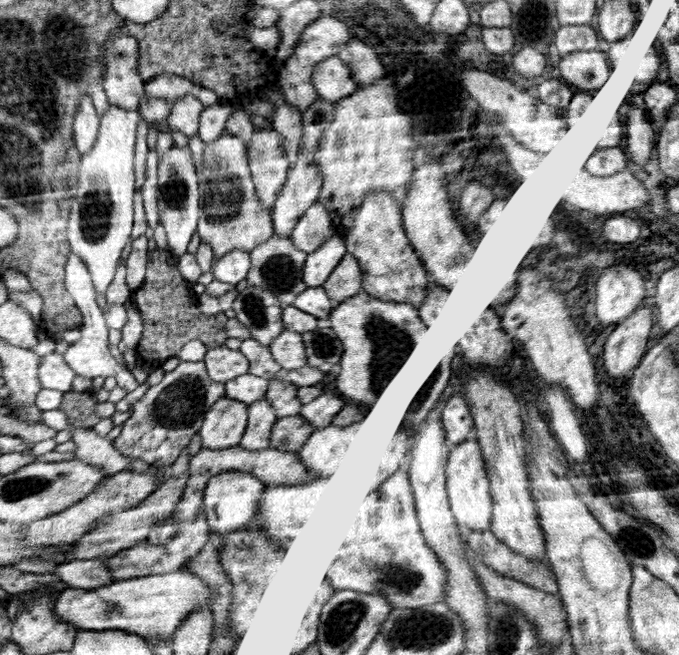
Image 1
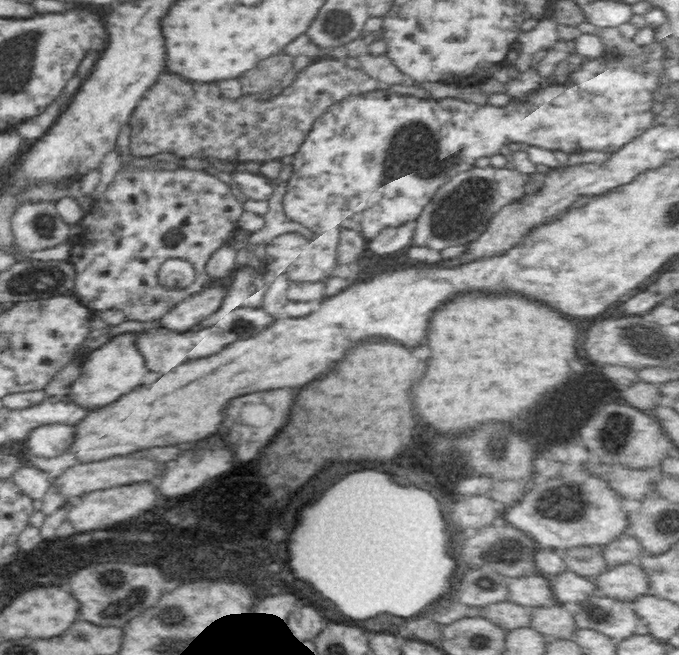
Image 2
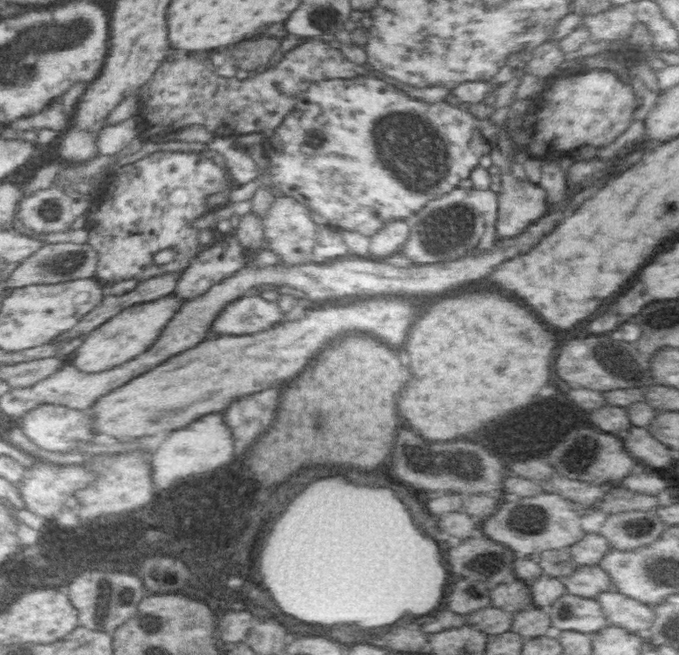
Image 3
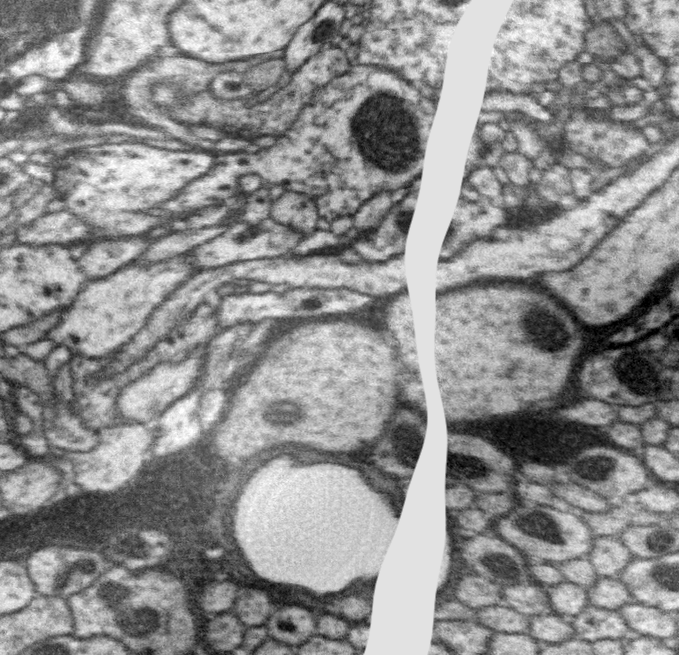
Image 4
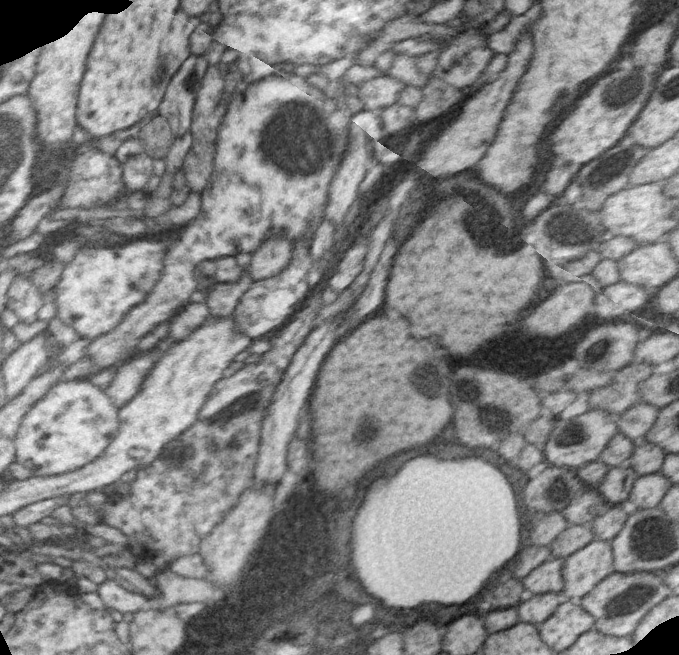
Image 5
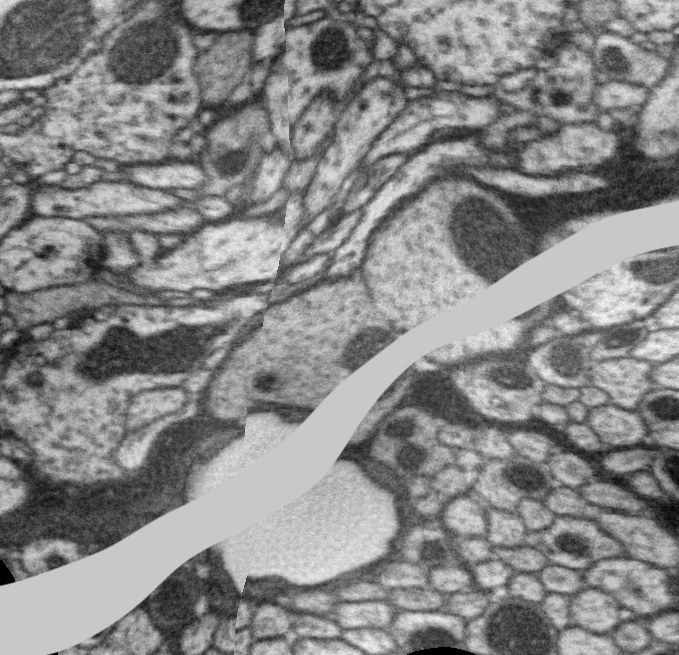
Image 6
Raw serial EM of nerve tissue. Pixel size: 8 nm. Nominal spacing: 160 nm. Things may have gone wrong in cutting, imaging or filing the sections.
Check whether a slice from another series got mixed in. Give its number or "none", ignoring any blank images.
1

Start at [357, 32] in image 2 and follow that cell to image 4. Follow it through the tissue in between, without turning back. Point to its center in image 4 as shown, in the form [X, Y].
[328, 23]

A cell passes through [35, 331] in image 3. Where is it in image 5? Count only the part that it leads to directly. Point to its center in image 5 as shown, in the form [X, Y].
[72, 424]

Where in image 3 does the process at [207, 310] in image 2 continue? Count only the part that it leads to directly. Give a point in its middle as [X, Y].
[221, 260]

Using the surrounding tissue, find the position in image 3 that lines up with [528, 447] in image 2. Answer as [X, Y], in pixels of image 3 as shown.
[512, 470]

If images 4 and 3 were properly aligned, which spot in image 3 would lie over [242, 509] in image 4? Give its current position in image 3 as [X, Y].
[260, 526]

